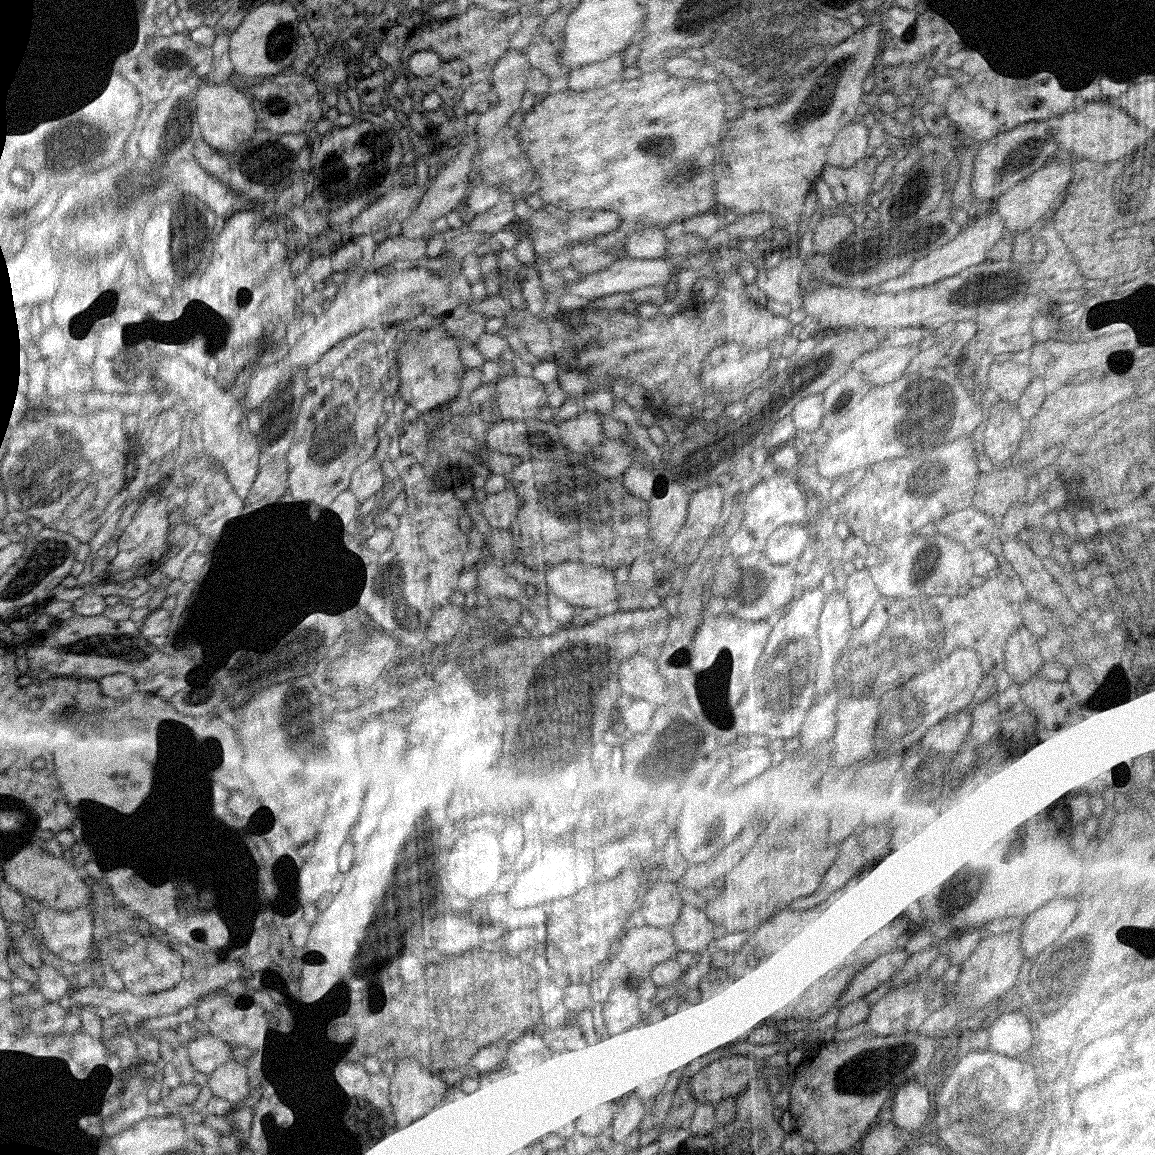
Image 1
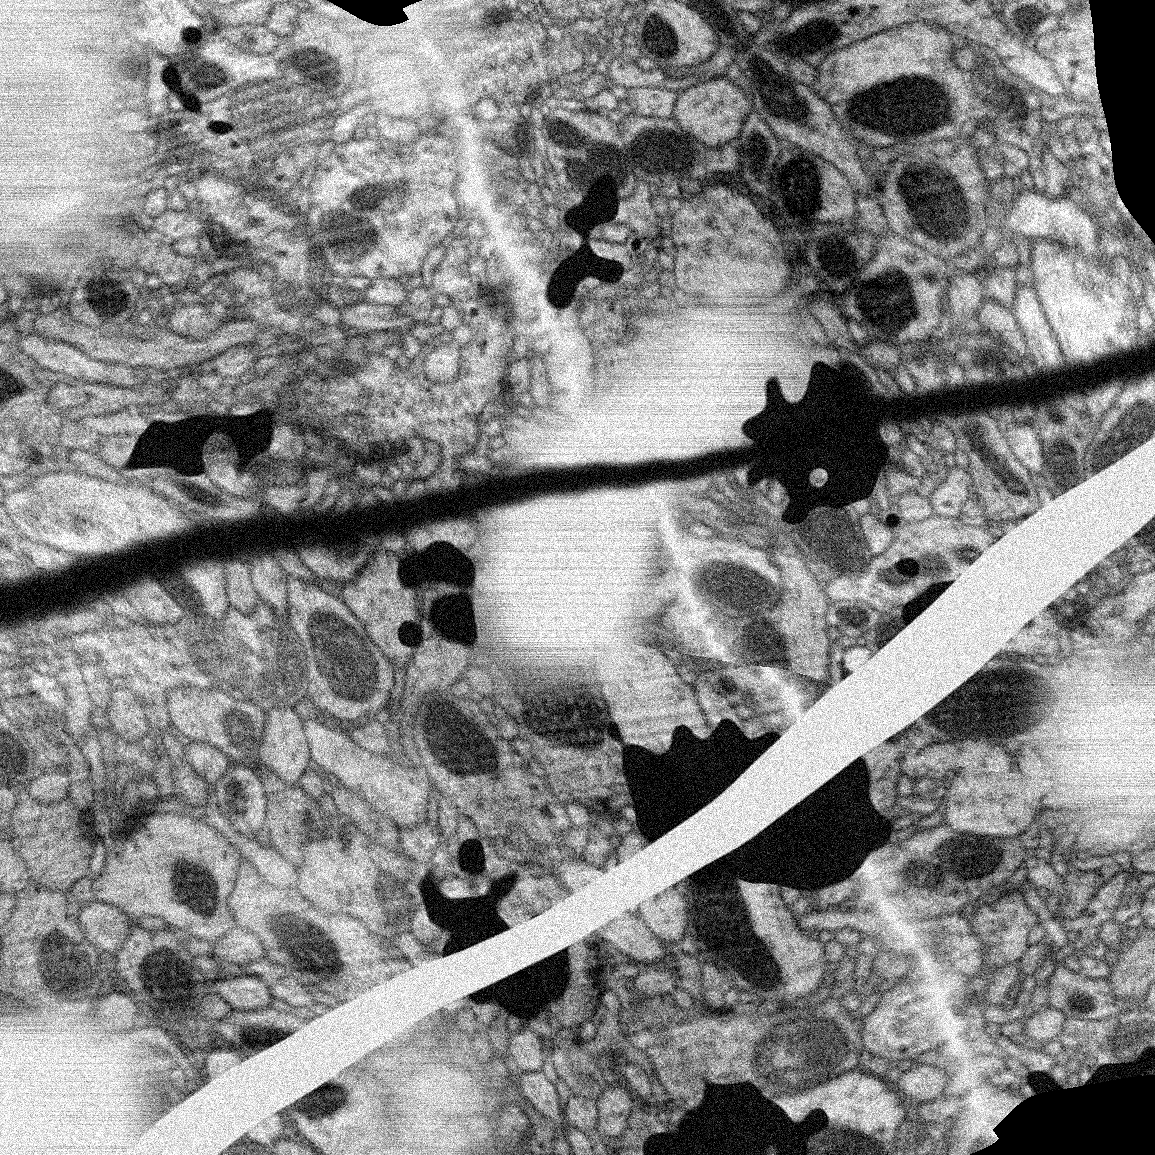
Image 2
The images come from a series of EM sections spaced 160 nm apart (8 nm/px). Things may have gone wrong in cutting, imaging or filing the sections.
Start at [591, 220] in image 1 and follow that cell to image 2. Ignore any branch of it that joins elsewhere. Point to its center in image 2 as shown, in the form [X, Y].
[393, 405]

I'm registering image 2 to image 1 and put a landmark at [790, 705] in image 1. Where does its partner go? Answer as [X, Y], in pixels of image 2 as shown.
[332, 686]

